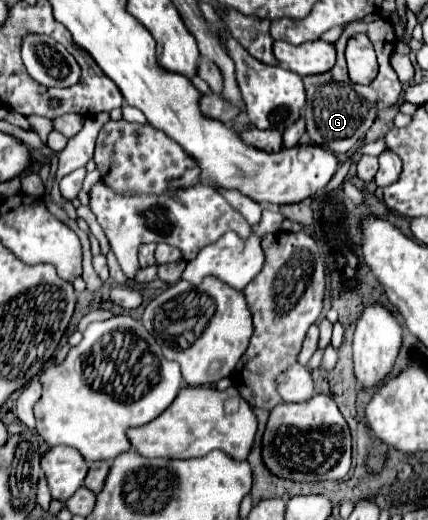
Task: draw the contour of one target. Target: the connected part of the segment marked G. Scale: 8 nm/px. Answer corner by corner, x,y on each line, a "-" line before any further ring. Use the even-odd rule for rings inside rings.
353,20
353,22
343,26
343,32
341,32
339,40
333,44
335,52
337,52
337,64
325,74
317,74
311,80
303,80
305,82
305,92
307,92
307,106
305,106
307,134
315,144
319,144
319,146
323,146
323,148
327,148
335,154
345,154
345,152
353,150
355,144
365,136
365,132
373,124
375,114
379,110
397,104
397,100
403,92
403,86
401,86
395,70
389,64
389,58
395,50
395,42
397,42
397,38
395,38
393,28
387,20
375,20
375,22
369,22
369,24
363,22
363,20
-
357,32
365,32
369,36
369,40
375,46
377,60
381,64
381,72
367,86
359,86
359,84
353,84
349,80
347,66
345,66
345,56
343,56
345,42

